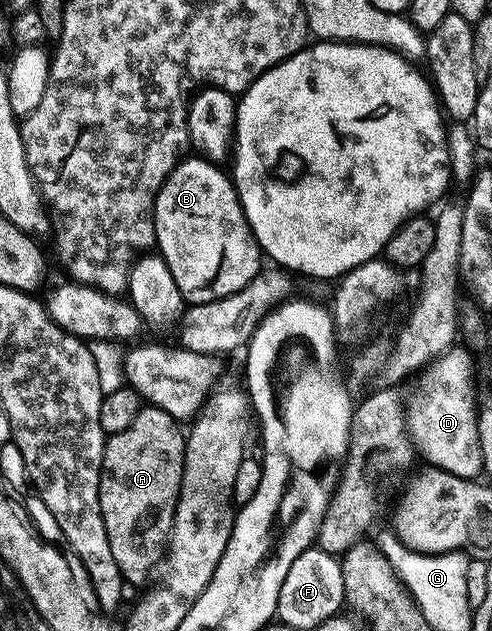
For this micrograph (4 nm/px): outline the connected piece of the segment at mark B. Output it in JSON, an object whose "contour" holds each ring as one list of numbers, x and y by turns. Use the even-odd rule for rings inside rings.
{"contour":[[186,156,179,161,178,165,174,167,174,171,171,172,164,180,164,184,158,190,158,195,154,201,154,241,156,243,157,253,168,264,168,272,172,272,172,280,176,280,176,288,180,288,180,296,183,303,204,304,205,302,218,301,222,297,232,296,233,293,240,292,250,281,256,277,263,269,264,255,262,249,258,247,258,241,254,238,254,233,250,230,248,220,244,216,242,211,242,205,238,199,238,193,234,187,231,175,222,171,221,165,207,162,205,158,201,156]]}

